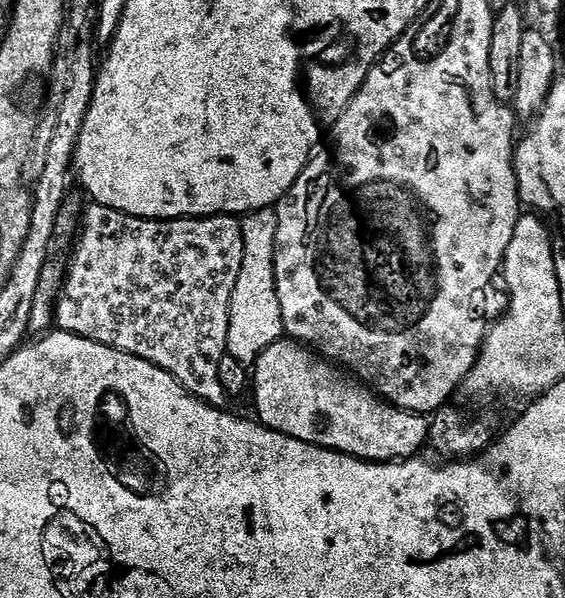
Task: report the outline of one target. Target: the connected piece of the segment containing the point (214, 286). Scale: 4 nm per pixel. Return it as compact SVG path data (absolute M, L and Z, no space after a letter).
M89 204L89 209L85 208L82 213L82 224L78 229L78 238L80 242L76 245L76 254L72 257L72 266L69 264L66 269L64 285L60 288L60 296L56 298L56 319L55 328L61 333L73 333L82 339L90 339L94 343L102 343L106 347L114 347L118 351L126 351L130 355L134 355L138 359L146 359L150 363L154 363L158 367L162 367L162 371L166 371L170 375L174 375L174 379L178 379L178 383L182 387L186 387L188 393L193 393L198 399L202 399L208 405L224 407L229 404L230 398L228 392L222 387L222 379L220 378L220 364L228 351L228 328L230 327L230 307L232 306L232 296L234 295L234 287L238 283L238 271L242 271L242 255L244 254L244 244L242 243L242 227L240 221L232 215L221 215L218 217L179 217L177 221L151 221L145 217L135 217L134 215L126 215L117 209L111 209L105 205Z

